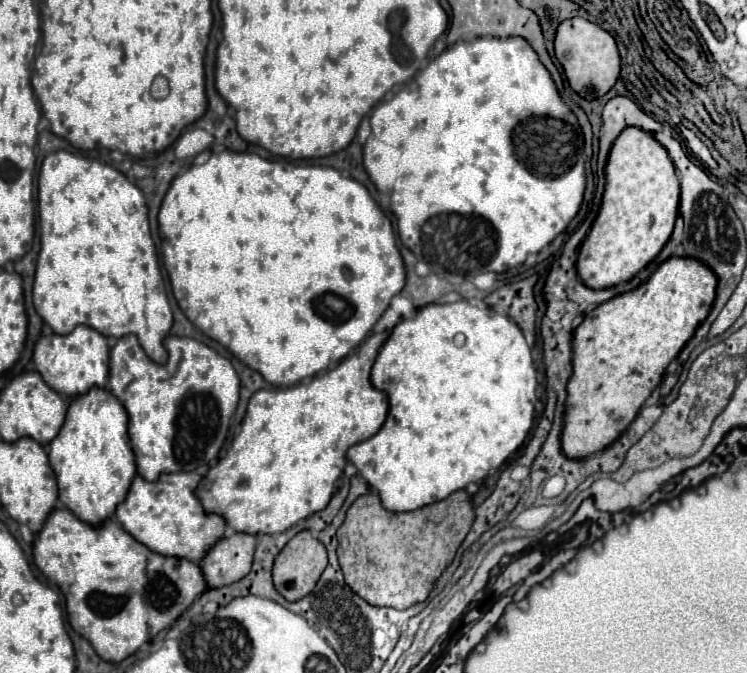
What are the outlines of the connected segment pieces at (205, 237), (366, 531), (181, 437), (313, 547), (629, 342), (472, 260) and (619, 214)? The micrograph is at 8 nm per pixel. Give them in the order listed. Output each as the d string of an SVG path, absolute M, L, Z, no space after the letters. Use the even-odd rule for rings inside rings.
M223 150L213 154L203 166L191 166L185 174L177 176L163 198L158 214L158 231L161 238L160 252L169 278L175 300L179 302L185 316L209 338L221 342L229 352L233 352L251 370L257 370L267 382L275 386L291 386L303 378L315 376L327 370L333 362L343 360L353 348L357 348L363 338L373 330L381 314L387 310L391 298L399 294L405 286L405 264L401 252L397 250L391 220L375 204L371 194L363 184L353 178L343 178L335 168L327 166L297 166L291 162L271 162L257 154ZM333 300L341 300L347 308L333 306Z
M465 490L453 492L447 500L429 504L427 508L419 508L415 512L387 512L375 492L367 492L359 496L347 510L345 522L339 526L337 532L337 540L339 540L337 556L347 586L373 606L407 610L413 604L425 602L431 590L435 588L437 578L453 562L457 548L469 534L473 522L475 522L475 512L473 512L471 496Z
M133 334L119 338L111 350L109 388L129 414L129 440L137 458L137 472L145 480L155 480L159 472L195 472L197 466L215 466L229 430L229 420L239 402L239 376L227 358L193 338L167 336L165 348L169 352L165 366L155 364Z
M303 530L297 536L293 536L285 548L279 552L279 556L275 558L275 566L273 566L273 584L277 588L277 592L285 598L285 600L301 600L303 596L311 594L319 576L323 574L323 570L327 568L327 550L325 546L311 534L311 530Z
M669 258L655 274L639 288L615 296L613 300L597 306L585 314L585 320L575 330L573 338L573 376L567 384L565 402L565 426L561 434L561 446L567 458L581 460L589 454L601 452L611 446L625 428L635 420L645 400L661 384L667 366L677 358L683 346L693 338L699 324L711 312L715 302L717 280L711 268L703 268L699 260L691 258Z
M483 36L473 42L457 42L439 54L419 76L399 90L393 98L381 102L371 114L371 136L363 146L363 166L377 186L379 192L389 194L391 210L397 216L399 238L401 242L419 258L425 260L433 272L451 272L457 276L475 276L483 272L505 272L525 262L529 254L537 254L541 248L553 242L569 222L579 212L585 192L585 160L583 148L577 144L577 118L569 106L561 100L557 86L549 70L541 64L537 52L519 36L511 38L493 38Z
M625 128L619 134L619 140L615 140L609 152L605 178L607 178L607 184L605 184L601 210L585 242L579 248L579 258L577 258L579 278L589 288L611 288L611 286L617 286L619 282L631 280L637 272L641 272L663 250L663 246L671 238L675 218L679 214L681 188L675 174L675 166L667 150L649 132L639 132L639 128Z

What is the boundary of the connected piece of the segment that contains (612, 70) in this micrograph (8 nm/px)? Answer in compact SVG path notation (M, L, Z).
M579 16L559 24L555 36L555 56L565 68L569 86L585 100L595 100L605 96L615 86L621 72L621 56L615 38L601 26Z

